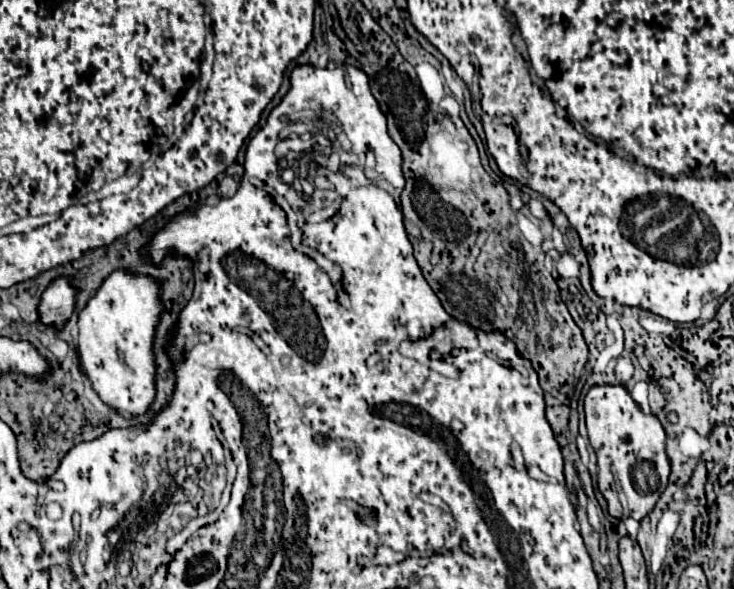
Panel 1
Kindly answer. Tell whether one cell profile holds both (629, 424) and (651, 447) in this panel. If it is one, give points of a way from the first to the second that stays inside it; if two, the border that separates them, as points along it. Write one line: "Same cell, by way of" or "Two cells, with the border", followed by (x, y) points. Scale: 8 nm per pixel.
Same cell, by way of (641, 436)

